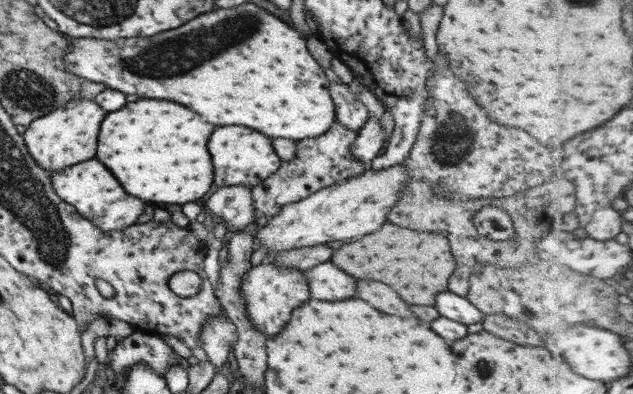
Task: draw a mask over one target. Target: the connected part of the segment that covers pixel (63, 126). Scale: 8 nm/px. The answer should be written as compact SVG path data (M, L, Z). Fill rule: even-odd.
M73 98L46 116L33 120L23 134L32 158L47 172L60 172L96 156L96 138L106 112L93 100Z

